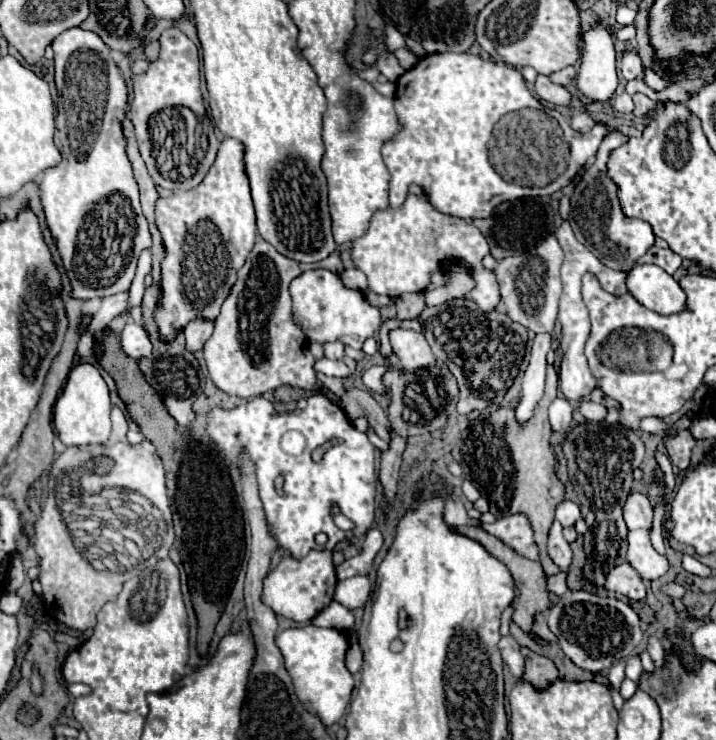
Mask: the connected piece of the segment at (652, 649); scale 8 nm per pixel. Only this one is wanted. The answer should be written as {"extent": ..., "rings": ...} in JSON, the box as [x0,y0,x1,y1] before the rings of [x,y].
{"extent":[647,637,665,669],"rings":[[[650,637],[647,651],[649,652],[656,668],[662,669],[665,665],[664,663],[665,650],[660,640],[655,637]]]}

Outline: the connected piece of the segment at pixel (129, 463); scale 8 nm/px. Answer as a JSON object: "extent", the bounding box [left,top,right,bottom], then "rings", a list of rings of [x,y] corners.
{"extent":[53,406,171,522],"rings":[[[113,406],[111,412],[113,420],[113,432],[111,438],[105,446],[81,446],[81,448],[67,448],[53,464],[53,478],[59,478],[63,474],[77,474],[79,476],[79,488],[91,494],[101,492],[103,488],[125,488],[125,490],[135,490],[143,496],[147,496],[153,506],[157,506],[163,512],[165,522],[171,522],[171,510],[169,510],[169,500],[167,500],[167,490],[165,490],[165,470],[163,462],[157,456],[155,448],[151,450],[137,450],[133,448],[127,438],[125,438],[125,414]]]}

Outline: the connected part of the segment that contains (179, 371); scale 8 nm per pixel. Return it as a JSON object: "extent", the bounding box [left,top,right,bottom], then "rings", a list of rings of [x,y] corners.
{"extent":[139,284,203,426],"rings":[[[151,284],[147,290],[145,290],[145,296],[143,296],[143,304],[141,304],[141,310],[143,310],[143,326],[149,334],[149,340],[153,342],[153,356],[151,360],[143,360],[139,362],[139,368],[145,376],[145,380],[153,386],[153,390],[161,396],[167,412],[177,420],[177,424],[181,426],[187,426],[189,422],[193,422],[195,414],[191,410],[193,402],[197,400],[197,396],[203,392],[203,380],[199,378],[199,362],[195,360],[195,356],[191,352],[185,350],[185,338],[183,334],[179,334],[173,342],[165,344],[161,342],[159,338],[159,332],[157,332],[157,324],[153,320],[153,310],[159,302],[159,286],[157,284]]]}

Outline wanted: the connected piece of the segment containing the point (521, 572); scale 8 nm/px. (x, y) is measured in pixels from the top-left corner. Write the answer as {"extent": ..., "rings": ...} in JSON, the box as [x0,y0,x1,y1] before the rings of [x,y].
{"extent":[453,526,549,632],"rings":[[[453,526],[453,530],[459,532],[459,534],[465,534],[467,538],[473,538],[475,542],[479,542],[489,554],[493,554],[497,560],[501,560],[501,562],[509,568],[509,572],[513,574],[515,586],[519,588],[519,596],[511,602],[511,606],[513,606],[513,622],[519,624],[525,632],[529,632],[531,626],[533,626],[533,616],[535,616],[537,612],[545,612],[545,610],[549,608],[547,578],[545,578],[545,574],[543,574],[541,564],[539,564],[539,562],[533,562],[533,560],[529,560],[529,558],[521,558],[521,554],[517,554],[515,550],[509,550],[509,546],[505,546],[499,538],[493,538],[489,532],[481,530],[479,526],[459,526],[459,528]]]}

